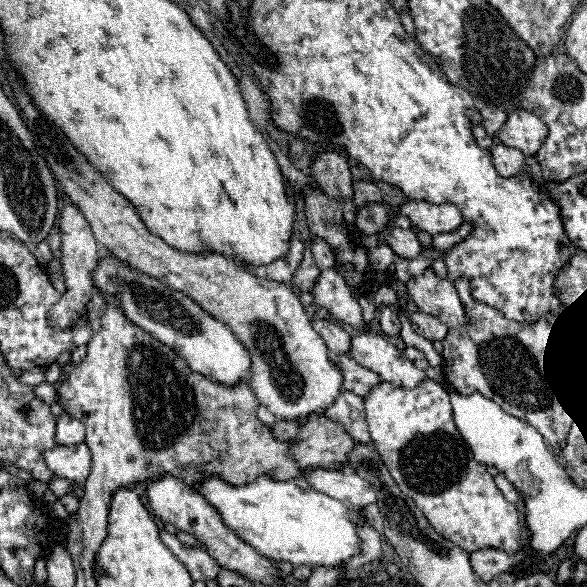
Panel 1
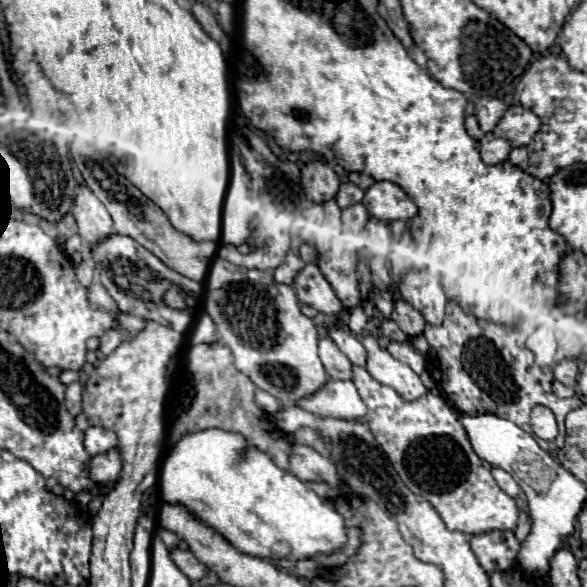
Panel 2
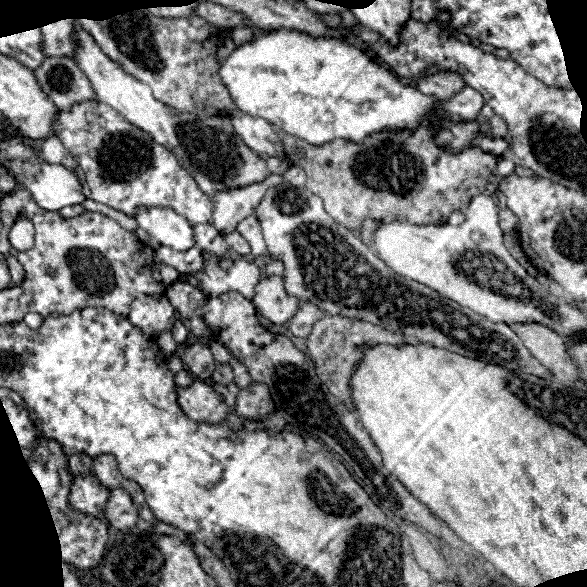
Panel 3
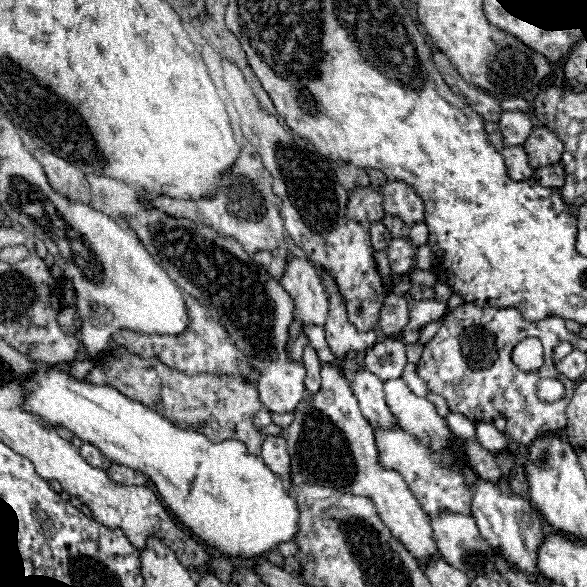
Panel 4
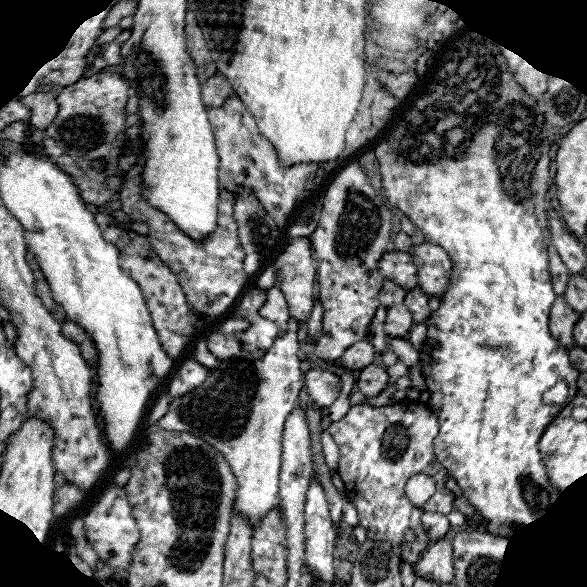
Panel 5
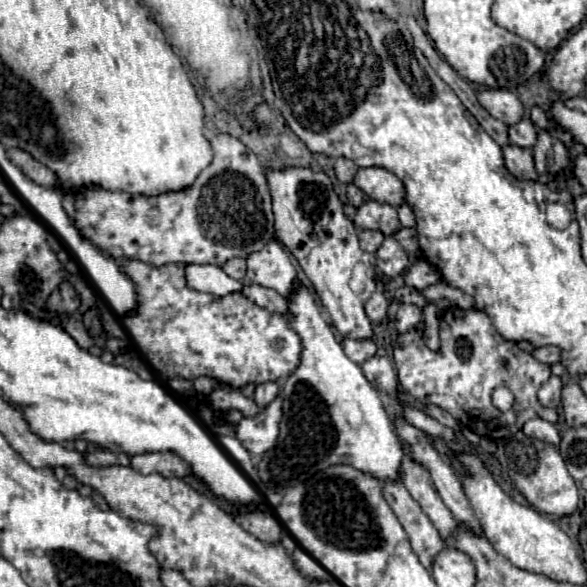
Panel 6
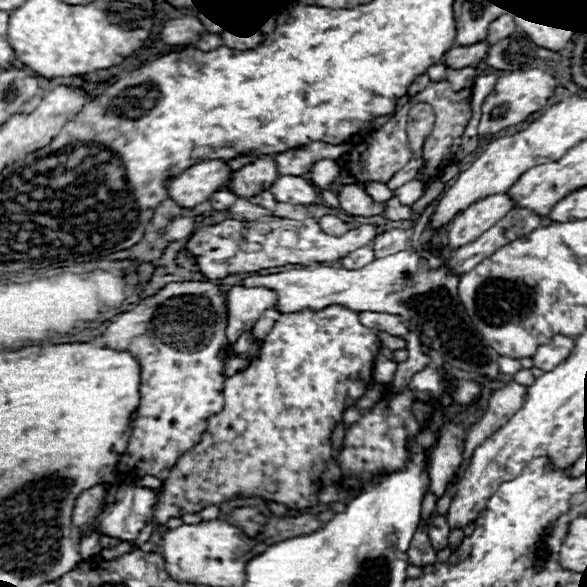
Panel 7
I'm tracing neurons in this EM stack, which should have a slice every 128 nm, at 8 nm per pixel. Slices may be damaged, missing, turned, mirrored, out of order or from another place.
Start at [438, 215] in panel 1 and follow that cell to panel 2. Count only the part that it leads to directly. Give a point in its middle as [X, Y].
[387, 202]

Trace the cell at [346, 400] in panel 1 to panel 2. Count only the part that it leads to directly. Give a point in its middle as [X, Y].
[340, 398]

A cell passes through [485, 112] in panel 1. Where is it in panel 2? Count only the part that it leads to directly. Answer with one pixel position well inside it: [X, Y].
[490, 111]

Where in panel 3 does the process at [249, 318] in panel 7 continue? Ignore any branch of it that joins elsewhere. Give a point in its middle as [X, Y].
[269, 298]

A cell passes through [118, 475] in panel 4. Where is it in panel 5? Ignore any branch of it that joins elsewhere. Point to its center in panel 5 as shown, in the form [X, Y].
[71, 331]

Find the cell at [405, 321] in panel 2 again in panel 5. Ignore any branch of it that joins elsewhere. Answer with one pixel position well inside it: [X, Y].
[359, 356]

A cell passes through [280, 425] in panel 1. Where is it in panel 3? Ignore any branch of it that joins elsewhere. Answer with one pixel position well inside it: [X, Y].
[211, 152]

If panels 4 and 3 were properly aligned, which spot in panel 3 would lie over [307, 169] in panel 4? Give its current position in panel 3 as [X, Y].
[304, 413]

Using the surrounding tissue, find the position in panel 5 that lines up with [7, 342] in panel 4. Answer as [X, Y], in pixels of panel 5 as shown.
[46, 159]

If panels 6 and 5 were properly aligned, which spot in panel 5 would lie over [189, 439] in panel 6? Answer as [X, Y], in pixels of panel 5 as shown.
[128, 352]

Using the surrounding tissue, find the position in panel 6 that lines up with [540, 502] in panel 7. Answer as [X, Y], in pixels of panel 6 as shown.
[154, 577]

